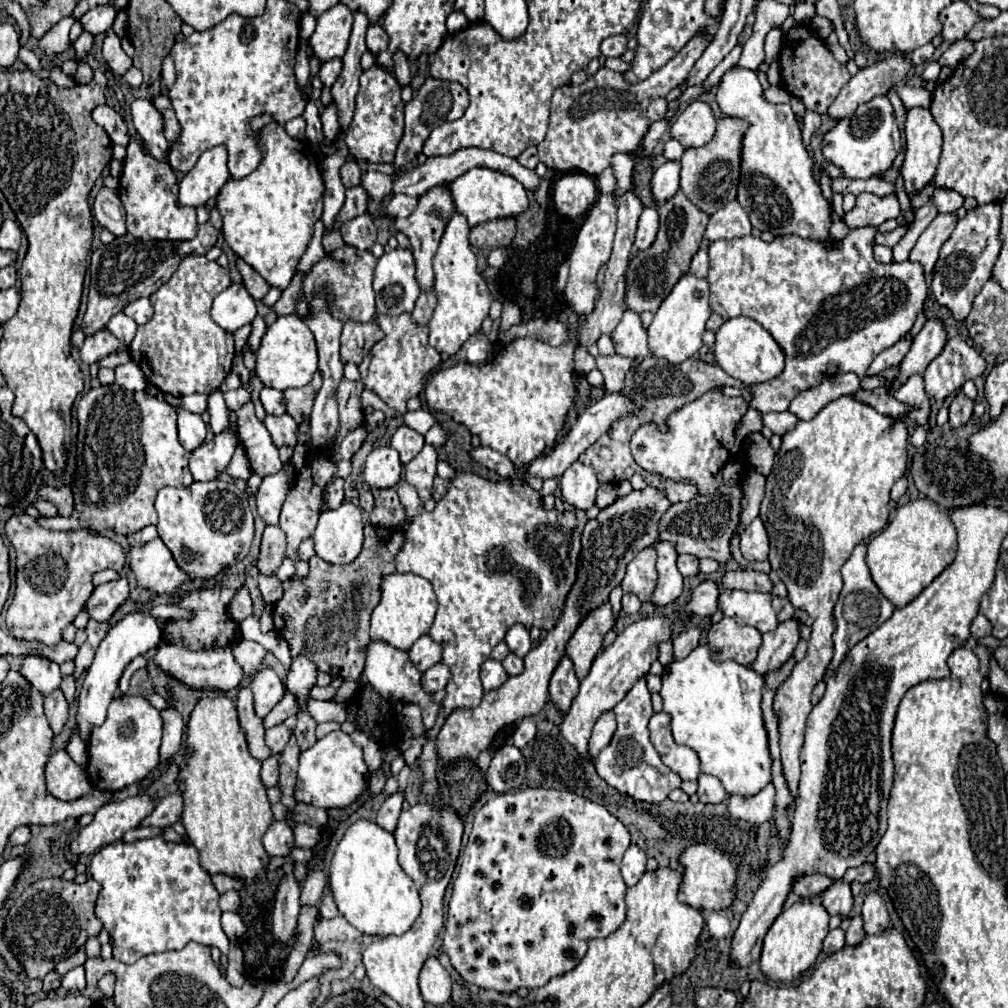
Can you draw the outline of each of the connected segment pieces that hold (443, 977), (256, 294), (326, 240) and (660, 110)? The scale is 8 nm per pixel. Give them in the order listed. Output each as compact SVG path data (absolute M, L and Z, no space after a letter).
M431 956L421 968L421 976L419 976L419 988L423 1000L433 1006L443 1006L451 998L451 986L453 980L449 972L439 964L435 956Z
M241 258L235 260L235 266L237 266L237 270L239 270L241 278L243 278L243 284L245 284L247 292L249 292L255 300L261 300L261 298L269 292L267 282L265 282L249 264L245 264Z
M337 224L335 232L331 232L329 236L327 236L327 234L323 236L323 248L325 248L325 252L329 254L329 252L333 252L333 250L337 250L337 248L343 248L343 246L345 246L345 242L343 242L341 236L339 236L339 224Z
M665 98L653 100L653 102L649 104L649 108L647 108L647 118L649 118L651 122L661 120L665 114L667 114L667 100L665 100Z

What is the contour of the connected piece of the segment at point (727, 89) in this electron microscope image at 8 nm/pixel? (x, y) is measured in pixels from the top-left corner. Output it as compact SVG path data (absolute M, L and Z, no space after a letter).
M737 66L721 78L719 88L717 88L717 104L723 110L723 114L745 118L751 124L751 128L747 130L743 138L743 172L739 180L737 200L739 204L743 204L743 210L749 214L751 224L759 230L771 230L775 236L797 234L797 236L825 242L831 246L833 242L829 240L829 234L827 234L831 226L831 218L829 218L831 206L823 200L821 188L817 186L813 178L813 170L811 170L813 164L801 142L801 130L795 122L795 114L789 104L781 104L781 106L769 104L767 100L763 100L761 92L763 88L757 80L757 74L753 70L743 70Z

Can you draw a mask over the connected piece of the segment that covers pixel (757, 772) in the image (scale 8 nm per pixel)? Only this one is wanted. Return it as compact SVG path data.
M701 644L687 658L673 660L661 680L663 712L671 716L673 738L697 752L703 774L717 776L729 794L741 796L753 796L771 782L771 756L761 718L763 676L733 660L713 660L713 650Z

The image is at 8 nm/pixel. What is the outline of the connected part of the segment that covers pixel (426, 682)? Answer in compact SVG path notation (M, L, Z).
M439 662L433 668L423 672L423 688L427 688L427 692L437 692L443 690L451 680L451 670L447 664Z

